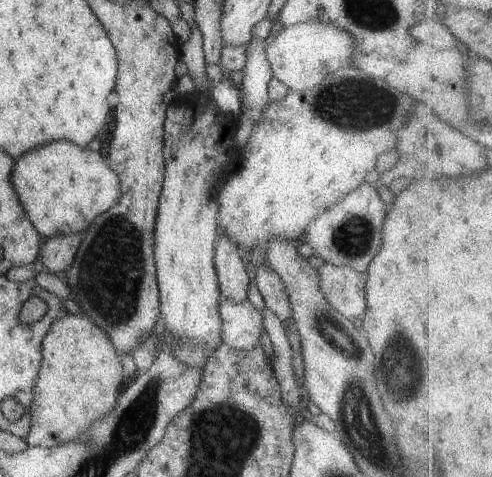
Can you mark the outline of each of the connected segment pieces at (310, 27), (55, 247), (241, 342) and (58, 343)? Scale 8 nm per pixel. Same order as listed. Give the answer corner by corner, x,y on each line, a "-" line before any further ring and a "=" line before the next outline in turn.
315,19
282,26
273,41
265,46
272,76
280,80
289,91
303,92
321,82
327,73
340,66
349,66
350,58
353,57
350,52
352,38
332,24
=
81,234
53,235
42,241
39,254
46,272
61,276
65,273
75,258
=
245,299
234,303
221,301
218,306
220,318
220,342
238,351
248,351
259,344
264,330
259,310
=
65,314
53,321
47,334
42,338
40,349
42,359
34,384
33,398
28,408
30,429
23,440
28,447
50,449
67,441
79,439
88,432
91,424
100,421
111,410
115,404
123,374
121,373
120,355
112,345
110,338
102,328
95,326
83,314

